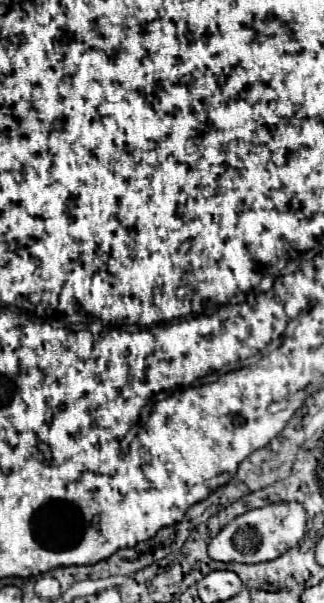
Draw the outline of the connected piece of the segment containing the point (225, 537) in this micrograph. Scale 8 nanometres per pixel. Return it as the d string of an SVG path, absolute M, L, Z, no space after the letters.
M273 502L263 508L249 510L237 516L233 522L229 522L209 542L209 556L219 562L243 562L243 564L275 560L303 538L305 520L307 512L299 502Z

